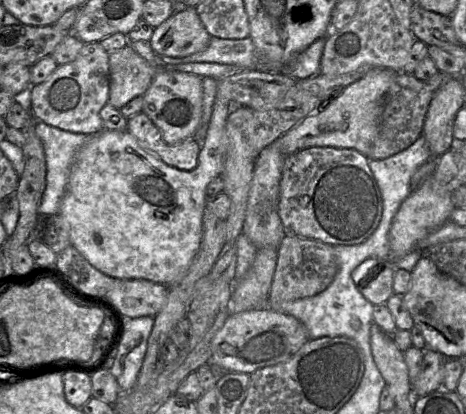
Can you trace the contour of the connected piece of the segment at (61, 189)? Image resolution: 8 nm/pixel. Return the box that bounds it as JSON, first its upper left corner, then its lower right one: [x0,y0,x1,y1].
[36,121,91,215]

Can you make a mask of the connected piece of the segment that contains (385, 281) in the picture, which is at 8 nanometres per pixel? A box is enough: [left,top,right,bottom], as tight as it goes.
[359,260,396,306]

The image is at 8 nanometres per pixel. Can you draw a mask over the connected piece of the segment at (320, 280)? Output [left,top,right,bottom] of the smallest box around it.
[268,234,338,307]

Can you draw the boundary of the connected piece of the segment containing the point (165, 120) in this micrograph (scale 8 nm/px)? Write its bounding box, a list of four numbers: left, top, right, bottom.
[130,41,202,144]

